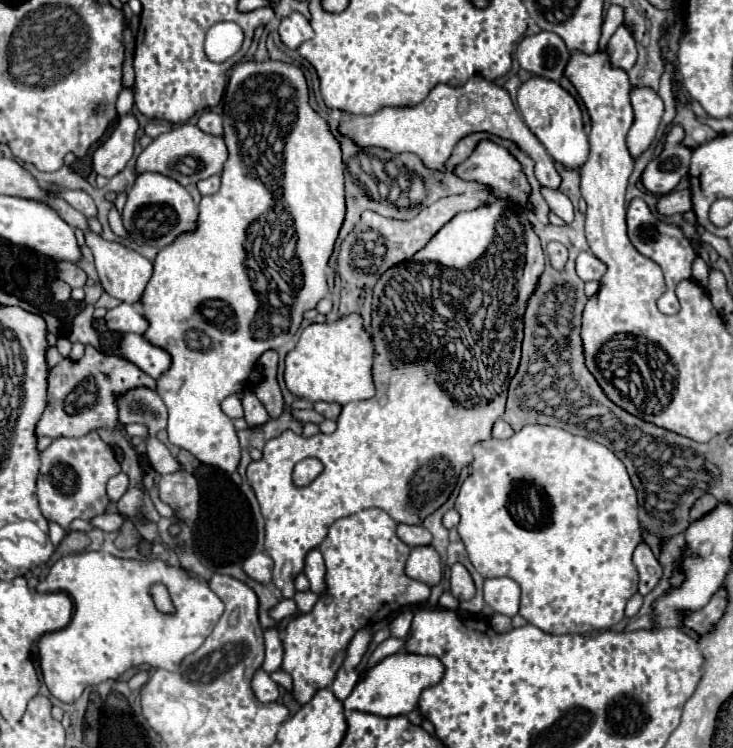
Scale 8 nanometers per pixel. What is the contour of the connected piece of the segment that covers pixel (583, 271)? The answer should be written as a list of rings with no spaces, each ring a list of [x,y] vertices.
[[[581,253],[575,261],[575,271],[583,281],[599,281],[605,273],[605,265],[591,253]]]

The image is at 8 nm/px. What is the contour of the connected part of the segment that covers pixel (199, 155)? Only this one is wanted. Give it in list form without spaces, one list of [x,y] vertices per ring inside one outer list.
[[[183,123],[175,129],[159,135],[157,139],[153,139],[153,143],[149,147],[145,147],[141,151],[141,155],[137,157],[137,163],[135,163],[135,175],[151,171],[151,173],[171,177],[171,179],[179,181],[183,187],[187,187],[191,183],[197,183],[201,179],[221,173],[225,159],[227,159],[227,147],[225,147],[223,137],[207,135],[195,125]]]

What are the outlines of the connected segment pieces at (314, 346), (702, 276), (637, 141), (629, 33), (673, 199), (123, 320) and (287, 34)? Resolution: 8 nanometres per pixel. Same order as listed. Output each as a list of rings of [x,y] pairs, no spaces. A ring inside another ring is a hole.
[[[357,313],[341,317],[335,323],[311,323],[309,327],[303,329],[295,349],[289,351],[287,357],[285,357],[285,383],[287,383],[287,389],[293,395],[309,399],[309,401],[337,401],[339,405],[345,405],[349,401],[371,399],[375,395],[373,373],[371,373],[373,355],[375,355],[375,347],[373,347],[371,335],[365,331],[363,317],[359,317]]]
[[[697,255],[693,261],[693,281],[701,287],[707,285],[707,273],[709,273],[709,265]]]
[[[639,87],[631,89],[631,105],[635,111],[635,123],[627,133],[627,147],[633,157],[639,157],[655,139],[663,115],[663,101],[657,91]]]
[[[627,23],[619,25],[619,29],[609,39],[607,51],[611,55],[613,67],[621,67],[621,69],[629,71],[637,59],[637,45],[635,45],[635,37],[633,37],[633,27]]]
[[[689,189],[671,191],[667,195],[661,195],[659,201],[657,201],[657,213],[663,215],[663,217],[671,217],[675,213],[685,213],[689,209],[693,209]]]
[[[121,303],[115,309],[109,309],[105,315],[107,327],[111,331],[119,331],[119,333],[145,333],[149,323],[145,319],[145,315],[139,311],[139,307],[129,305],[129,303]]]
[[[291,13],[289,17],[281,19],[279,35],[281,35],[281,41],[289,49],[297,49],[303,41],[313,39],[313,29],[311,29],[309,21],[301,13]]]

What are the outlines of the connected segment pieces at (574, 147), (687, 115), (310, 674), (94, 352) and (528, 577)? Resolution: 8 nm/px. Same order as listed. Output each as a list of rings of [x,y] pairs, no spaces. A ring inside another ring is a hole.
[[[531,77],[527,79],[519,91],[517,91],[517,107],[529,125],[529,129],[537,135],[537,139],[543,143],[551,159],[565,163],[565,167],[579,169],[587,161],[589,155],[589,141],[583,131],[583,121],[581,121],[581,109],[577,101],[557,83],[557,81],[547,81],[545,77]]]
[[[681,105],[681,107],[677,109],[677,117],[675,117],[673,123],[675,123],[675,125],[683,125],[683,129],[685,129],[683,145],[687,145],[687,147],[691,147],[691,149],[695,149],[695,147],[711,141],[711,139],[717,135],[711,127],[707,127],[707,125],[701,123],[701,121],[697,121],[697,117],[695,117],[693,111],[691,111],[691,107],[687,107],[687,105]]]
[[[365,509],[351,517],[343,517],[343,519],[335,521],[329,527],[325,541],[319,545],[319,551],[323,553],[325,567],[327,567],[325,591],[319,595],[315,607],[309,613],[299,613],[289,619],[283,639],[281,639],[281,643],[283,643],[281,671],[289,673],[293,677],[291,695],[299,705],[305,705],[307,701],[311,701],[311,697],[319,689],[329,687],[333,683],[335,673],[343,663],[345,649],[347,649],[351,637],[359,629],[375,625],[379,621],[389,621],[395,615],[399,615],[405,607],[425,603],[429,599],[431,587],[423,581],[415,581],[405,575],[405,561],[407,561],[411,549],[395,535],[395,529],[397,529],[397,523],[393,521],[393,517],[387,511]]]
[[[87,345],[85,355],[79,361],[63,359],[49,371],[49,391],[47,391],[47,409],[37,423],[37,435],[57,437],[83,437],[95,429],[113,431],[119,427],[119,397],[123,393],[147,387],[157,389],[157,381],[143,373],[137,365],[123,359],[121,355],[107,355],[93,345]]]
[[[527,425],[505,441],[493,437],[487,441],[479,441],[473,445],[473,473],[461,485],[459,497],[455,501],[455,509],[461,515],[457,531],[467,547],[473,567],[485,579],[505,575],[511,577],[521,587],[519,615],[525,617],[527,623],[547,633],[563,635],[563,633],[587,633],[593,629],[609,629],[623,619],[623,609],[627,599],[637,593],[637,569],[633,565],[633,549],[641,541],[641,529],[637,519],[637,493],[631,485],[629,473],[625,465],[619,461],[619,457],[615,457],[615,453],[611,453],[605,445],[599,445],[597,441],[573,435],[565,429],[551,427],[551,425]]]

